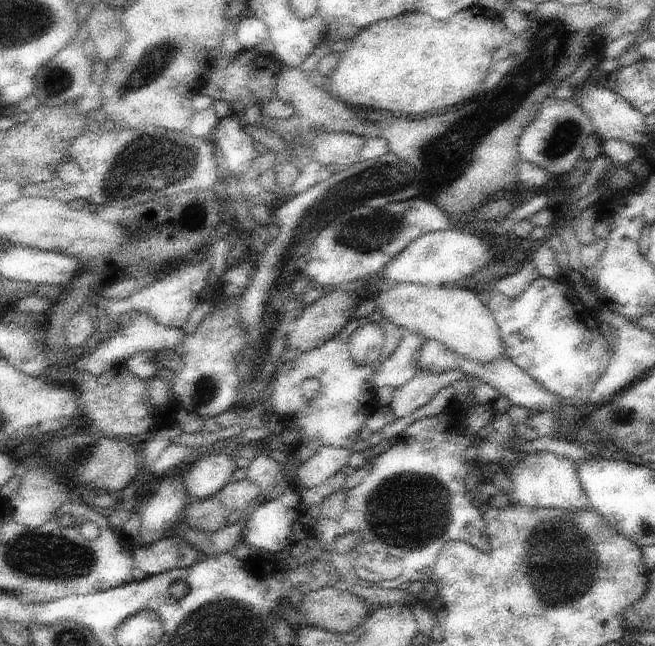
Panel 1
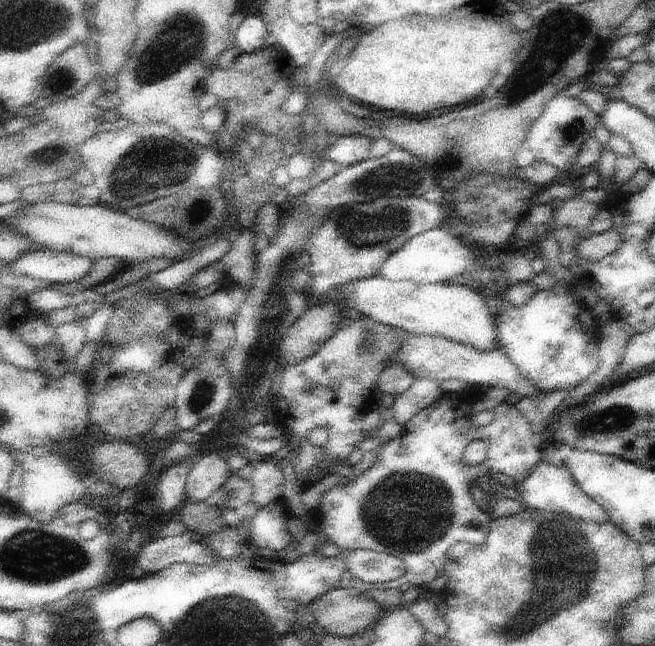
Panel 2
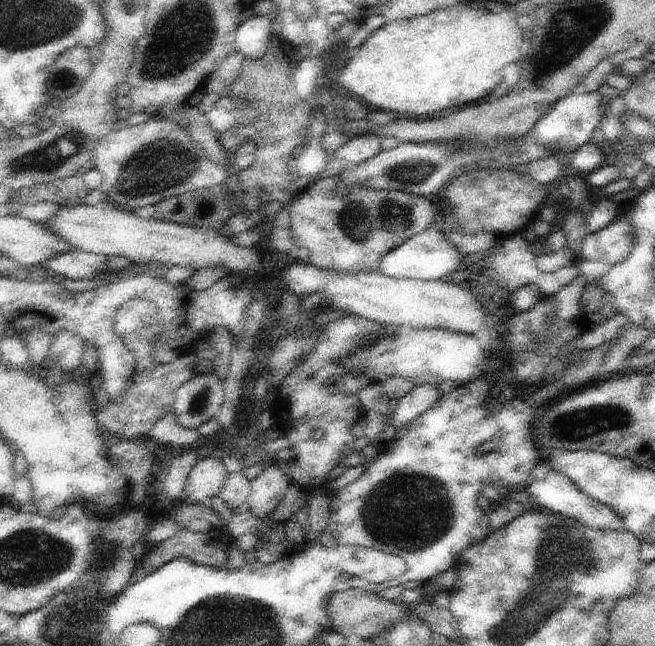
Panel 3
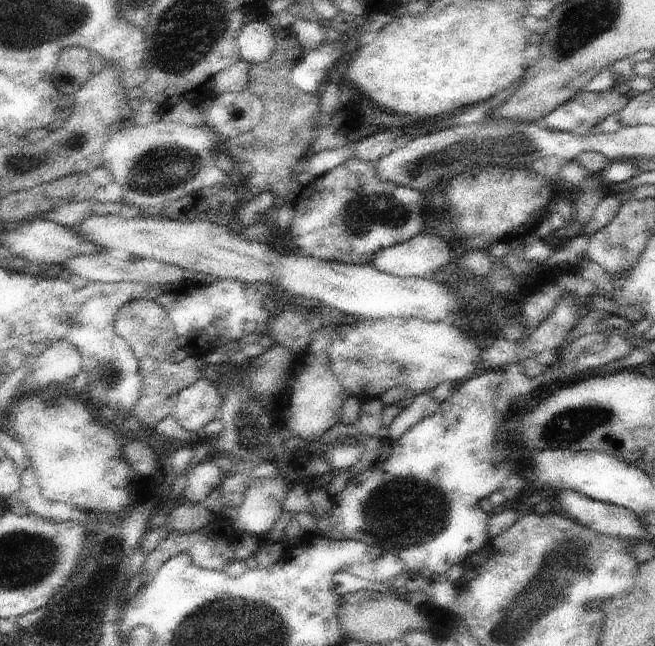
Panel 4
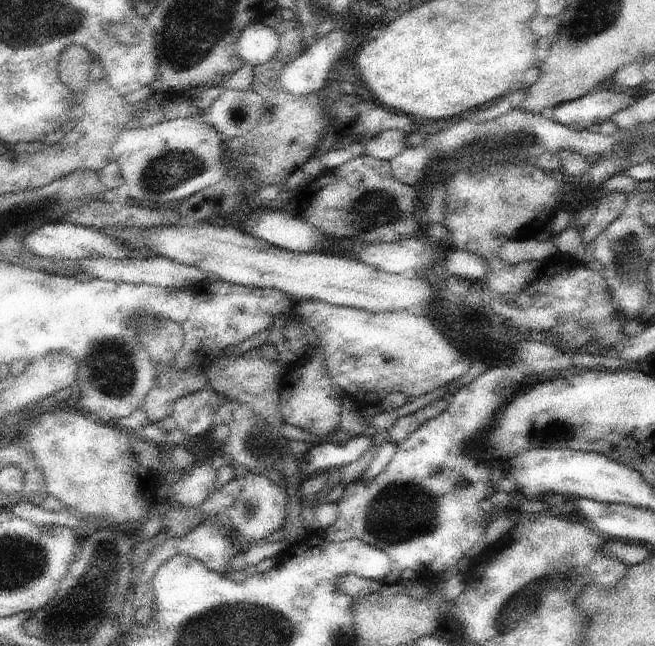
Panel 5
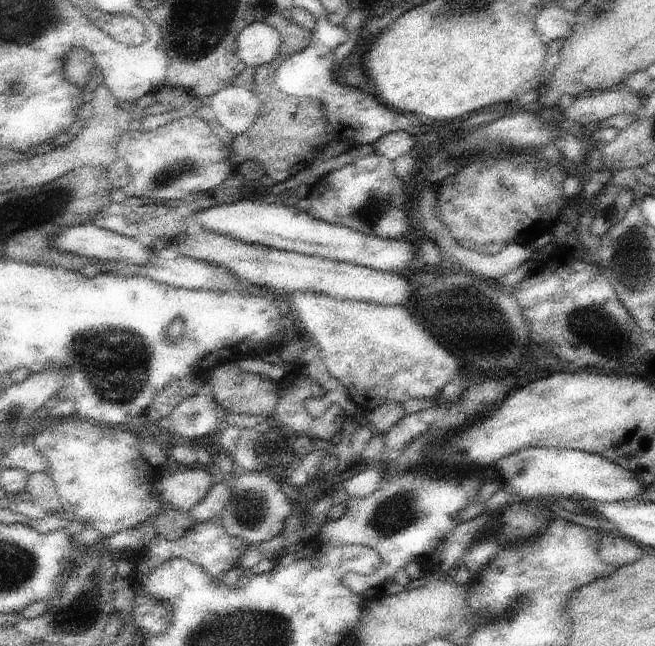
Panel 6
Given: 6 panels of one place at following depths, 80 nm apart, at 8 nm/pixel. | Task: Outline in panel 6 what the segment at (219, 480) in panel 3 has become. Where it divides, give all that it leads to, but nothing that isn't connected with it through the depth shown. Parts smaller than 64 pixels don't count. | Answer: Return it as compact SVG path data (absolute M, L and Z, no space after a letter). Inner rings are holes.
M186 468L182 472L162 478L160 494L162 494L164 505L170 502L172 506L176 506L177 510L191 513L211 490L216 482L214 479L216 477L200 468Z

